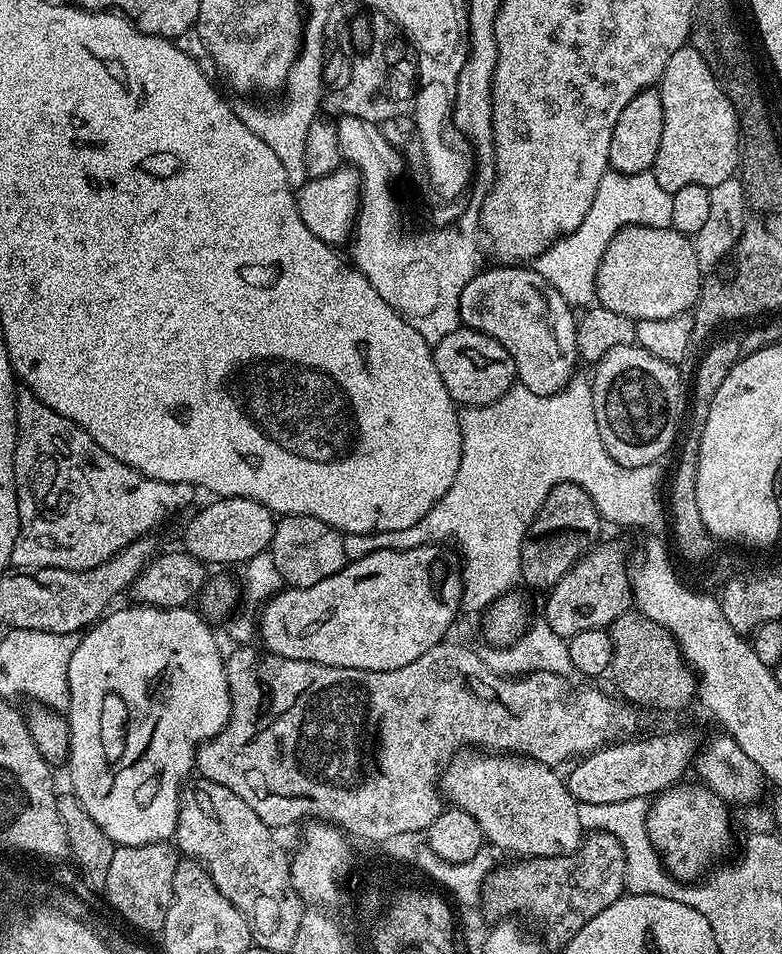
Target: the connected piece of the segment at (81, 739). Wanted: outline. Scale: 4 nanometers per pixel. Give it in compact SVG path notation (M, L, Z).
M188 606L182 608L131 607L120 609L117 607L109 611L79 637L74 650L74 658L70 658L70 670L68 671L70 698L66 709L66 719L70 730L70 750L66 769L68 768L68 776L72 779L71 791L82 802L86 814L90 814L90 818L94 818L94 822L98 822L98 826L106 830L106 834L117 846L121 844L126 846L163 844L175 837L176 823L180 813L180 794L186 781L193 775L196 754L200 751L201 744L207 744L228 725L228 719L232 713L230 690L224 669L226 656L223 651L220 653L220 648L216 645L216 636L212 633L213 625L199 611Z

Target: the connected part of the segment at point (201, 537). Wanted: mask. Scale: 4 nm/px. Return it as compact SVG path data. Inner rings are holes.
M222 496L211 501L184 532L183 551L189 552L206 566L212 564L237 564L243 566L258 554L272 547L277 517L262 502L241 496Z

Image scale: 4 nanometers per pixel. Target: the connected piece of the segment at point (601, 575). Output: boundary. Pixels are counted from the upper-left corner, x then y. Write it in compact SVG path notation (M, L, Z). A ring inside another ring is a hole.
M597 543L584 552L547 596L542 619L554 634L570 638L574 634L582 634L582 630L607 629L634 604L629 561L614 545Z

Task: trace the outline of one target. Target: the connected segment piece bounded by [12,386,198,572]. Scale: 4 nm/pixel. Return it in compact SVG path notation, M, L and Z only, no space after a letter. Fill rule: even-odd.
M20 386L16 390L16 449L14 450L14 478L16 479L16 497L18 498L18 518L20 519L20 533L18 542L14 546L12 564L20 570L31 570L34 568L61 568L62 570L74 570L84 572L88 568L98 566L102 562L111 560L114 554L118 554L126 546L130 546L135 540L141 540L143 536L155 533L155 528L167 518L168 512L180 512L183 508L188 508L192 504L192 499L198 496L197 489L190 484L182 482L170 482L163 484L160 480L152 480L149 476L143 476L141 472L136 472L130 466L118 462L86 430L82 430L79 424L70 422L70 418L62 418L46 402L42 402L35 394L26 387Z

